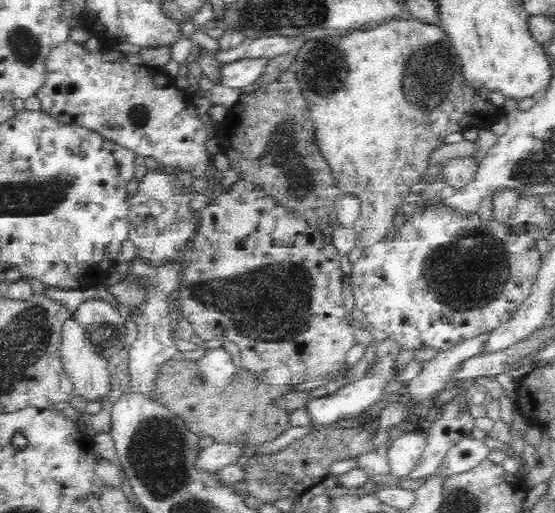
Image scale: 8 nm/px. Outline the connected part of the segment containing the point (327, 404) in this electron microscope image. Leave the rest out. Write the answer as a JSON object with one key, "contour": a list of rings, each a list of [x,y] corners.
{"contour":[[[386,337],[377,344],[377,353],[375,362],[370,365],[366,375],[361,380],[341,384],[334,393],[322,396],[321,398],[310,397],[303,405],[304,411],[308,413],[311,423],[318,423],[320,427],[327,427],[330,423],[336,423],[340,419],[362,419],[363,414],[370,405],[379,401],[384,395],[383,391],[388,382],[396,377],[394,376],[395,359],[400,354],[399,345]]]}

